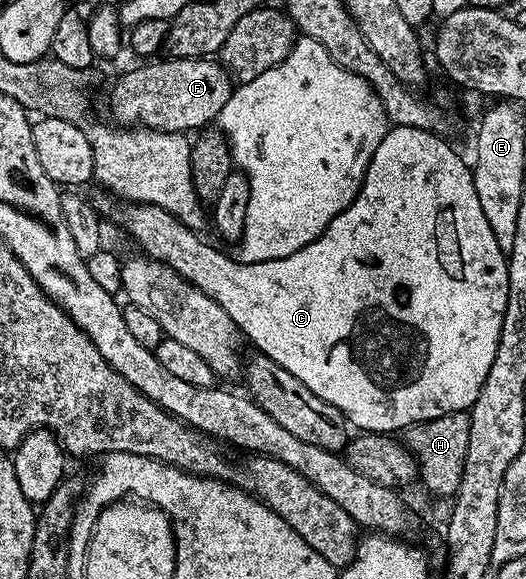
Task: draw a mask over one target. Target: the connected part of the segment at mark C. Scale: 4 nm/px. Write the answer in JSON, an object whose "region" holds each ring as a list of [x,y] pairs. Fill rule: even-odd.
{"region":[[[393,125],[388,134],[378,144],[378,152],[370,160],[364,173],[364,182],[360,185],[358,196],[343,210],[320,235],[310,244],[306,244],[298,252],[285,258],[275,258],[265,262],[242,262],[228,254],[223,254],[216,246],[203,242],[196,235],[193,227],[187,226],[182,220],[174,217],[166,208],[158,208],[145,202],[124,202],[121,204],[113,195],[104,192],[100,199],[95,199],[97,214],[113,218],[128,234],[133,234],[137,242],[144,248],[143,253],[155,262],[164,262],[185,278],[187,282],[198,287],[206,296],[213,298],[234,320],[237,330],[245,339],[256,345],[255,349],[265,354],[270,360],[277,362],[290,376],[302,380],[314,396],[318,396],[326,404],[334,404],[344,413],[345,419],[352,422],[360,432],[374,434],[392,434],[418,422],[434,420],[435,417],[446,416],[458,411],[471,411],[474,400],[478,400],[478,392],[482,392],[482,384],[486,384],[486,372],[490,372],[490,364],[494,364],[494,352],[498,348],[498,336],[502,332],[502,316],[506,312],[508,299],[508,260],[505,252],[498,246],[490,230],[490,223],[478,202],[478,192],[475,191],[473,171],[469,163],[460,159],[460,154],[439,133],[410,128],[409,126]],[[366,249],[372,253],[368,266],[352,266],[360,258],[360,250]]]}

